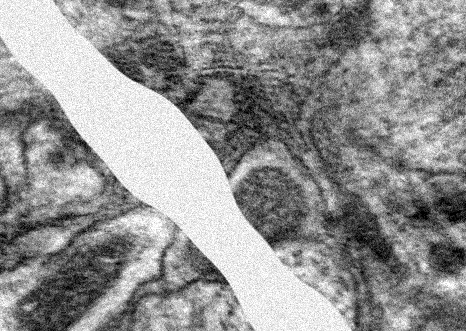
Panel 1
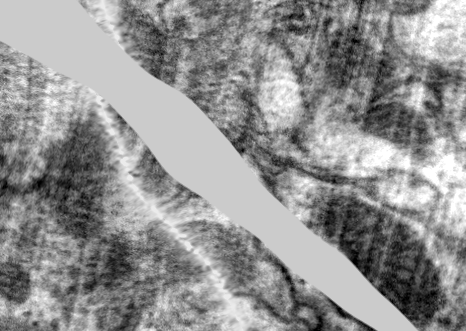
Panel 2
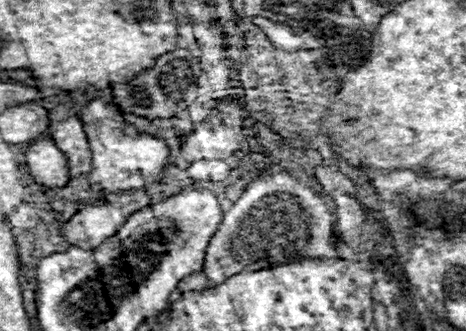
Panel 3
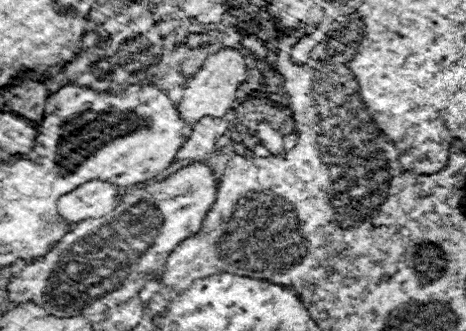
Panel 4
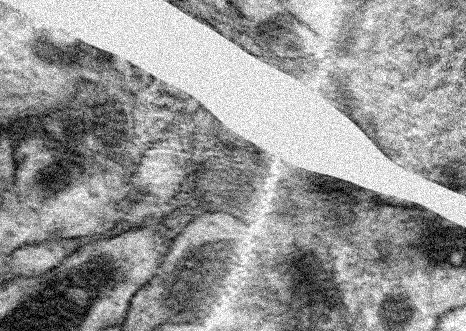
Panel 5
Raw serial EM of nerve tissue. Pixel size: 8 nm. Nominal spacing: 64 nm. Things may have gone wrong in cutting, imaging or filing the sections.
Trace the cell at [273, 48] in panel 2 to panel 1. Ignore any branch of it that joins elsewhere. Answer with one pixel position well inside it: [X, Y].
[217, 102]

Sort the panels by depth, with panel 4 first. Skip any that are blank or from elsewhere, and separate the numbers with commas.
4, 2, 5, 1, 3

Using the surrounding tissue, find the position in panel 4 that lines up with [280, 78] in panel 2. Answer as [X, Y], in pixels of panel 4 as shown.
[205, 86]

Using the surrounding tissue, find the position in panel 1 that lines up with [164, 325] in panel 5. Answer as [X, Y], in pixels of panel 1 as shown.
[197, 281]

